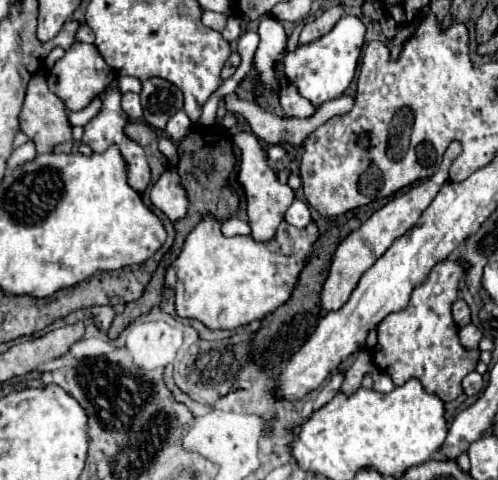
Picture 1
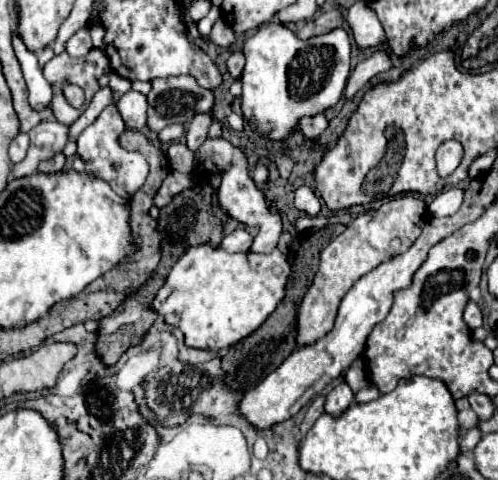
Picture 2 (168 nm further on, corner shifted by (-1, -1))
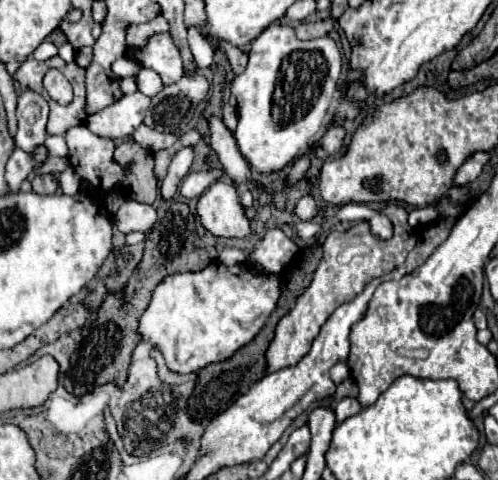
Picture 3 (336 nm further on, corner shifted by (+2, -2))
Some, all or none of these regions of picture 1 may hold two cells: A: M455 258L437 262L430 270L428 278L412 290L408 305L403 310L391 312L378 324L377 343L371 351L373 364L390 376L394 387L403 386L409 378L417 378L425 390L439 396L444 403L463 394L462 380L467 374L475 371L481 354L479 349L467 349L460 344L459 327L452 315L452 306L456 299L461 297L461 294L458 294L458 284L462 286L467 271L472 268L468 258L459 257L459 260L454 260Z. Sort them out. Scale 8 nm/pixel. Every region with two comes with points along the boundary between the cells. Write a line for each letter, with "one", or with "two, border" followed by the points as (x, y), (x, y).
A: one

